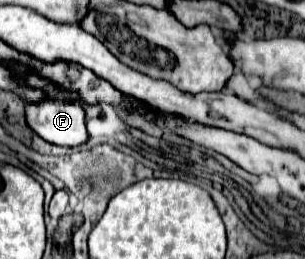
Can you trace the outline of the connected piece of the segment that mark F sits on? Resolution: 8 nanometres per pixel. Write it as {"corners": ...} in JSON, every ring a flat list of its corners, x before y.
{"corners":[[48,99,26,105,28,125,48,143,78,147,88,141,86,113,78,101]]}

